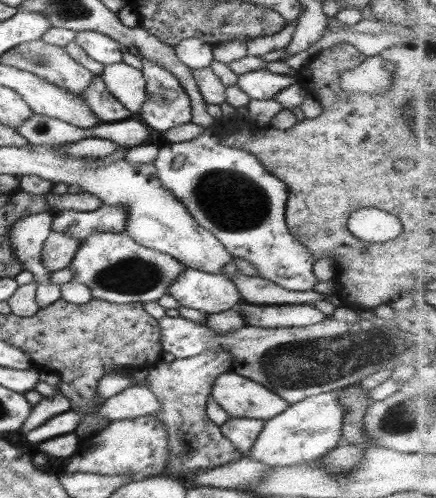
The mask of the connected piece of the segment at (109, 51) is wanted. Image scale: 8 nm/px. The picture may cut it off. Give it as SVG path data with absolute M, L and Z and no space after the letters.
M79 31L74 42L103 66L122 61L120 45L107 36L91 31Z

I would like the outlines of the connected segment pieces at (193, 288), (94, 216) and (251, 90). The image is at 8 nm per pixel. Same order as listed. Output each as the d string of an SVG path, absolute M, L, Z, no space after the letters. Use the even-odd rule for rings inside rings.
M187 267L179 272L179 276L175 276L165 293L177 300L179 306L195 309L206 315L229 310L241 302L231 279Z
M101 205L89 212L65 209L52 214L51 231L71 235L81 242L95 232L121 233L125 216L127 211L121 205Z
M265 68L240 74L236 85L251 101L271 101L277 92L295 83L294 76L271 74Z

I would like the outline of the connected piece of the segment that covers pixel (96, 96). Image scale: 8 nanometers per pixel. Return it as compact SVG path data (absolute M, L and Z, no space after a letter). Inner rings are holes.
M93 76L91 84L81 92L81 96L100 122L112 123L134 117L115 97L109 96L108 90L96 76Z

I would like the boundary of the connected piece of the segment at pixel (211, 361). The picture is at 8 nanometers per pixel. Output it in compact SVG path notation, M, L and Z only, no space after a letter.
M215 349L215 351L203 351L184 359L175 359L170 363L159 361L153 367L148 368L145 378L146 388L160 403L160 410L154 413L163 424L169 459L163 467L165 476L171 476L177 480L190 478L197 471L211 469L234 462L244 455L237 453L235 448L221 434L220 428L215 426L206 416L206 401L210 398L210 391L215 378L227 370L231 370L232 358L227 351Z

